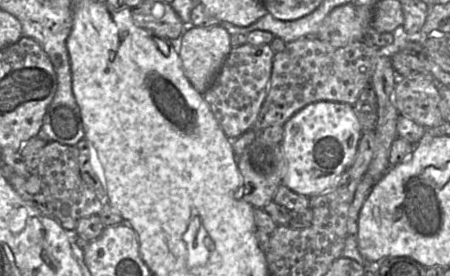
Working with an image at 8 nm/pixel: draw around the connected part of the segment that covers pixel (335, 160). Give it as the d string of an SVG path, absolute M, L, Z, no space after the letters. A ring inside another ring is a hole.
M342 102L310 103L289 118L283 127L282 183L292 191L309 198L325 193L338 183L343 173L353 163L362 136L362 128L353 105Z

